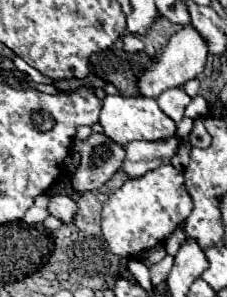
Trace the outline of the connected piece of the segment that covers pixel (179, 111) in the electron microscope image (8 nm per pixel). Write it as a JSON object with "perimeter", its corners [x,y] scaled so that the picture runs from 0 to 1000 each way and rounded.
{"perimeter":[[[744,296],[744,303],[727,303],[718,310],[718,357],[709,357],[709,370],[753,397],[753,404],[771,404],[771,411],[797,411],[797,397],[806,397],[806,370],[815,370],[815,357],[841,343],[841,330],[833,330],[833,316],[806,303],[806,296]]]}

